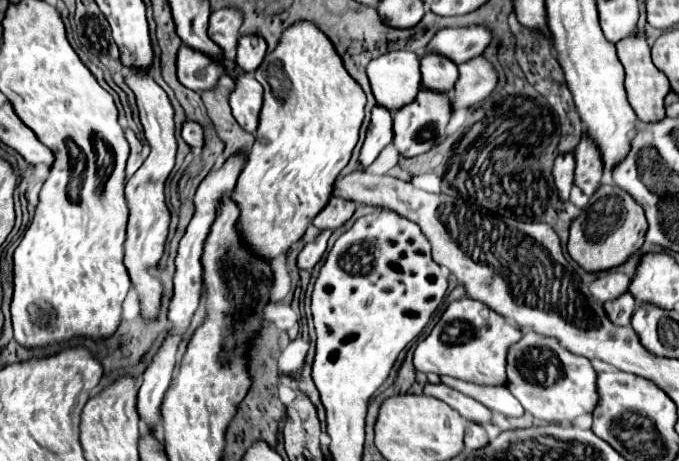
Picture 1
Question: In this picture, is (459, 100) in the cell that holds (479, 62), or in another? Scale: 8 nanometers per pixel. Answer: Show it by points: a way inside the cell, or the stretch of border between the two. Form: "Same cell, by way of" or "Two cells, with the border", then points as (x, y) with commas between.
Same cell, by way of (466, 81)

